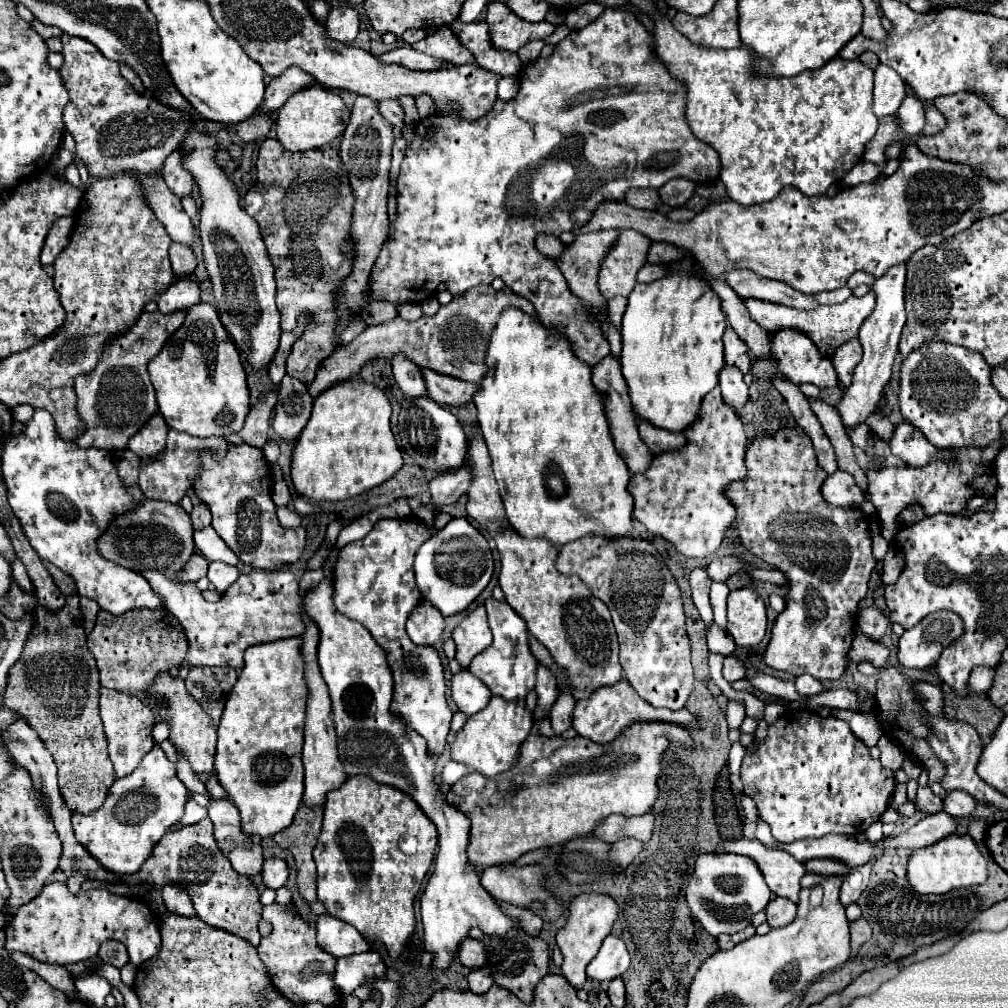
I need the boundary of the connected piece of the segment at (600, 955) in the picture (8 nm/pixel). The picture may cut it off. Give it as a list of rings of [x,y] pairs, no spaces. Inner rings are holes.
[[[609,934],[603,940],[603,946],[597,952],[597,956],[589,962],[587,976],[597,982],[603,982],[619,978],[627,968],[629,968],[629,954],[625,942],[619,936]]]

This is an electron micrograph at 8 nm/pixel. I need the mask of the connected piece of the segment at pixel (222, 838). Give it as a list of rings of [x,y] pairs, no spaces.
[[[223,798],[209,804],[209,814],[215,814],[215,840],[223,854],[231,860],[233,868],[241,874],[255,876],[263,866],[261,844],[241,832],[241,818],[237,806]]]

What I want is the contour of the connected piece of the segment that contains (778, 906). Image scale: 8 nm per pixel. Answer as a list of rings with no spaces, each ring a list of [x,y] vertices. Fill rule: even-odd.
[[[773,898],[767,904],[767,924],[771,928],[783,928],[789,922],[795,920],[797,914],[797,904],[793,904],[787,898]]]

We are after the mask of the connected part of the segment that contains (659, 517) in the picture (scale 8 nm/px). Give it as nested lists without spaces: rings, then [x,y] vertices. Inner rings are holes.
[[[713,388],[703,398],[697,420],[689,428],[685,428],[685,438],[687,442],[683,448],[657,454],[645,472],[633,474],[627,488],[635,500],[633,518],[645,524],[645,528],[651,534],[663,536],[687,558],[709,558],[711,554],[719,550],[719,546],[723,544],[725,532],[731,528],[735,520],[735,508],[725,496],[725,488],[729,488],[731,482],[743,480],[746,476],[747,438],[737,412],[733,412],[729,406],[721,402],[719,388]]]

